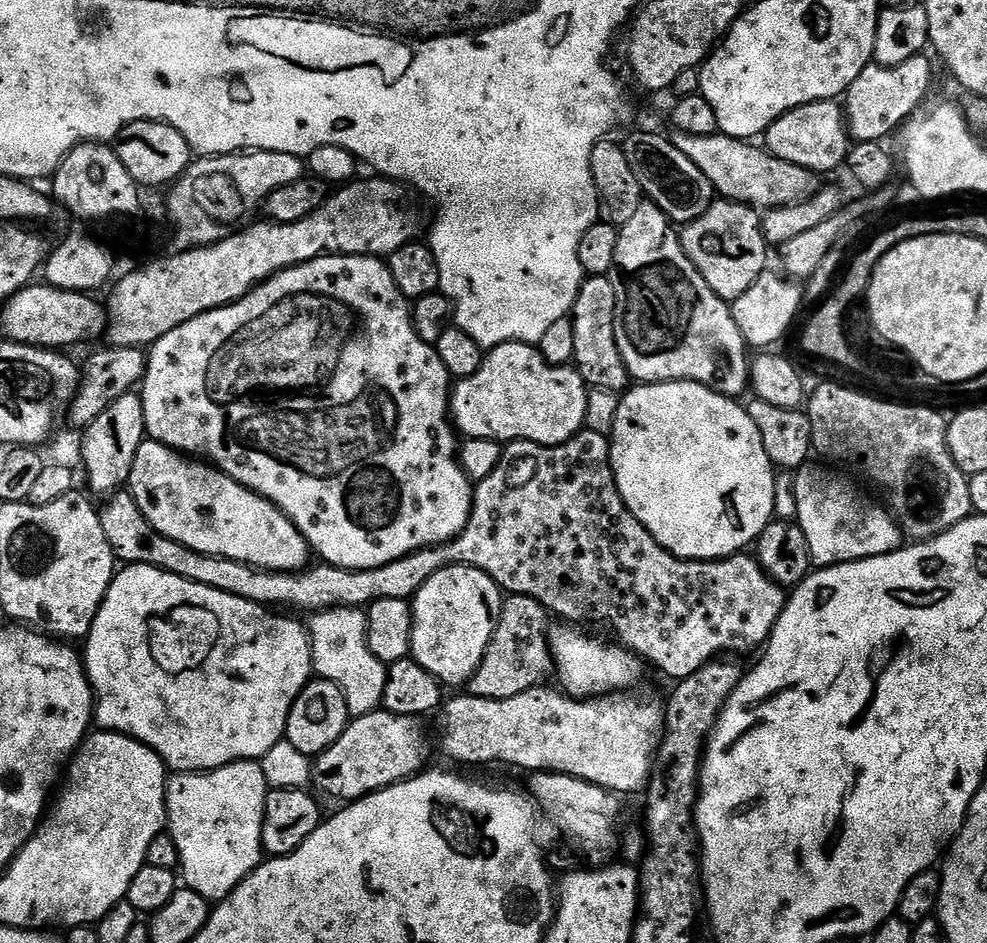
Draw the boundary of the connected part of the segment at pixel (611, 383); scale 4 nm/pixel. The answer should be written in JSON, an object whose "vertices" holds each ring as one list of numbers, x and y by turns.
{"vertices":[[588,276,574,302,570,319,574,326,574,367,589,389,601,388,617,394,629,387,630,377,618,354,618,342,614,338,616,317,616,285,608,276]]}

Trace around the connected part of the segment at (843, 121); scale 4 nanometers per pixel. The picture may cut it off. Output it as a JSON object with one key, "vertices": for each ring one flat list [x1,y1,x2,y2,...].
{"vertices":[[836,100,810,102,792,109,791,112,783,112,768,127,762,140,773,156,817,174,832,172,839,164,841,167,848,159,850,147,848,121,843,107]]}

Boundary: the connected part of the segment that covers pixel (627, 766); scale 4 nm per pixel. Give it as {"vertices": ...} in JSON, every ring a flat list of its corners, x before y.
{"vertices":[[541,686,534,690,526,690,523,694,514,694,514,698,478,698,461,694,452,701,449,699,443,705,440,716,440,744,444,752,452,760,460,764,509,764,512,768,525,768,528,774,538,772,561,772,567,776,573,776,587,784,596,784,599,788,606,788,610,792,625,794,624,792,643,793,648,786,648,779,652,773,652,762,656,758,656,751,660,748,660,738,664,735,664,710,666,707,665,697,660,696,635,696,632,690,614,692,606,696,594,696,591,698,577,698,569,696,559,687]]}

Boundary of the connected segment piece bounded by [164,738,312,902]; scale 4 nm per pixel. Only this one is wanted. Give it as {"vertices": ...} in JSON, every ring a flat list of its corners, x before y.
{"vertices":[[287,738,279,740,259,763,255,760,235,760,211,772,182,772,173,775,164,789,168,811,166,832,174,838,174,846,178,846,178,872,183,887,202,894,202,898,209,902,219,902,229,896,262,862,262,822,270,785,272,788,307,789,311,778,312,760,303,756]]}

